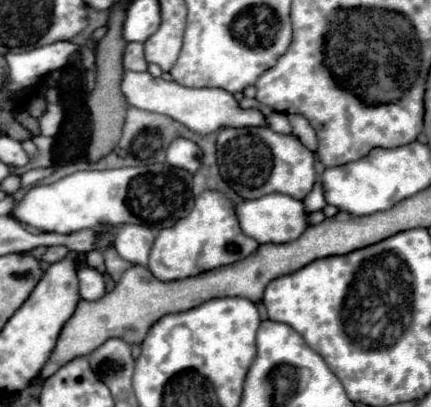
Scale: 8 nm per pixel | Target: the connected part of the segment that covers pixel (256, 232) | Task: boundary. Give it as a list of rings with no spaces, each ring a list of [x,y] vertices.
[[[272,193],[261,196],[257,200],[243,200],[241,204],[235,206],[235,214],[237,220],[241,224],[241,230],[255,238],[259,244],[265,242],[273,242],[273,244],[283,244],[289,240],[297,240],[297,236],[301,236],[301,232],[305,232],[307,228],[307,212],[301,204],[301,200],[293,200],[291,196],[281,193]]]

